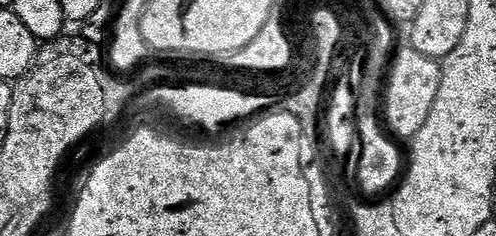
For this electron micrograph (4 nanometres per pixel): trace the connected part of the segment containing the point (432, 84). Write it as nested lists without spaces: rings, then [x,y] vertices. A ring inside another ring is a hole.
[[[408,44],[402,46],[401,51],[398,49],[392,55],[391,65],[387,70],[387,81],[383,87],[383,122],[394,139],[412,140],[419,128],[427,124],[435,96],[439,96],[441,62],[431,56],[423,56],[423,52],[414,50]]]

